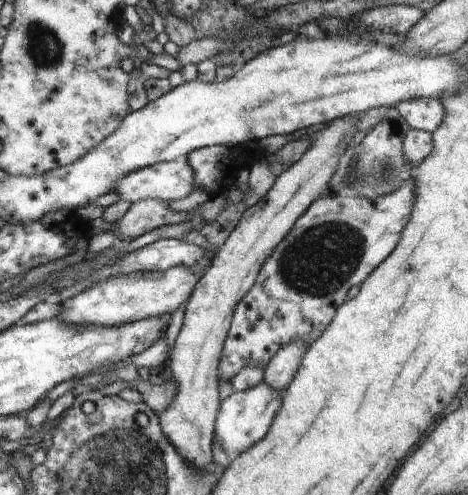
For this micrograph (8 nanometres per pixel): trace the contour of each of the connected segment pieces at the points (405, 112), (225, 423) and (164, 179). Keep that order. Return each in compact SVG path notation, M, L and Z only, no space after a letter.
M428 98L403 101L395 108L409 125L409 129L426 132L430 135L442 125L446 115L440 101Z
M264 380L262 383L259 383L257 386L254 386L253 388L242 390L241 392L232 392L226 399L222 399L219 402L219 412L217 413L217 418L215 421L215 438L219 443L222 445L223 449L231 458L234 458L242 452L245 452L248 450L248 448L251 448L254 444L257 444L266 434L270 431L270 426L273 424L274 418L278 415L278 412L280 411L282 402L283 402L283 394L284 392L281 392L278 389L271 388L268 384L265 384Z
M186 157L136 170L123 177L114 193L131 204L142 199L180 200L195 190L193 169Z

